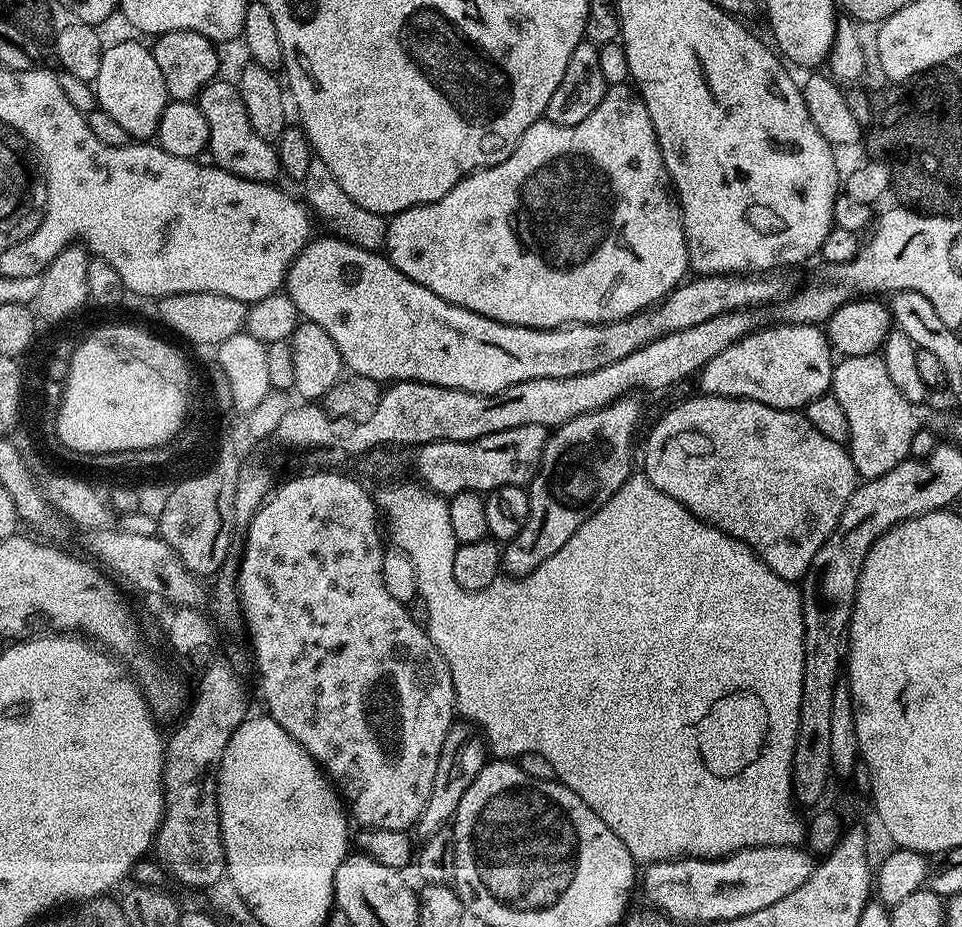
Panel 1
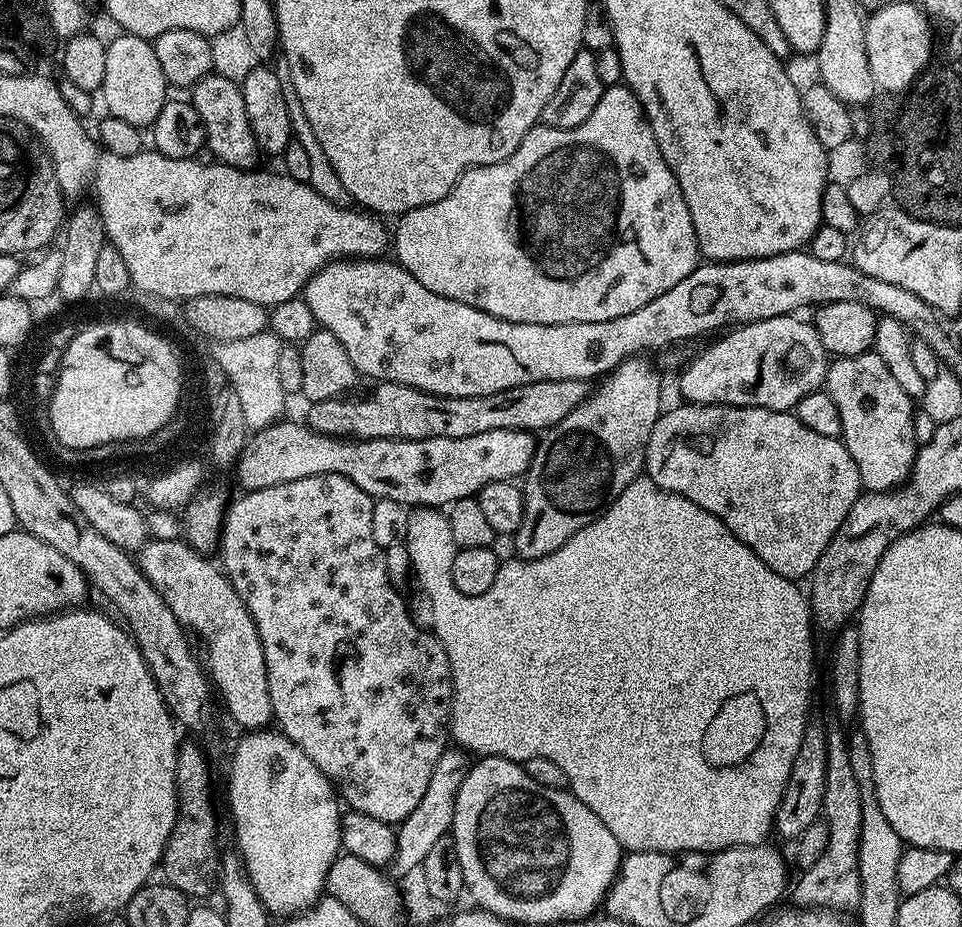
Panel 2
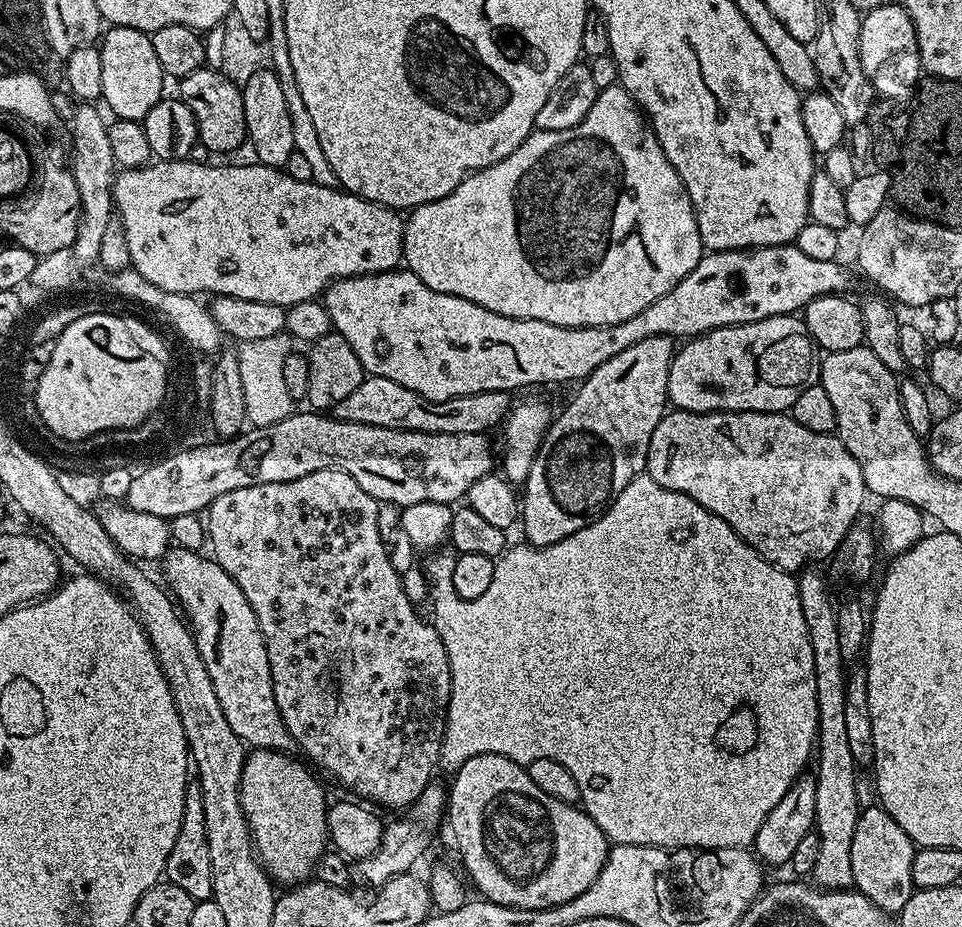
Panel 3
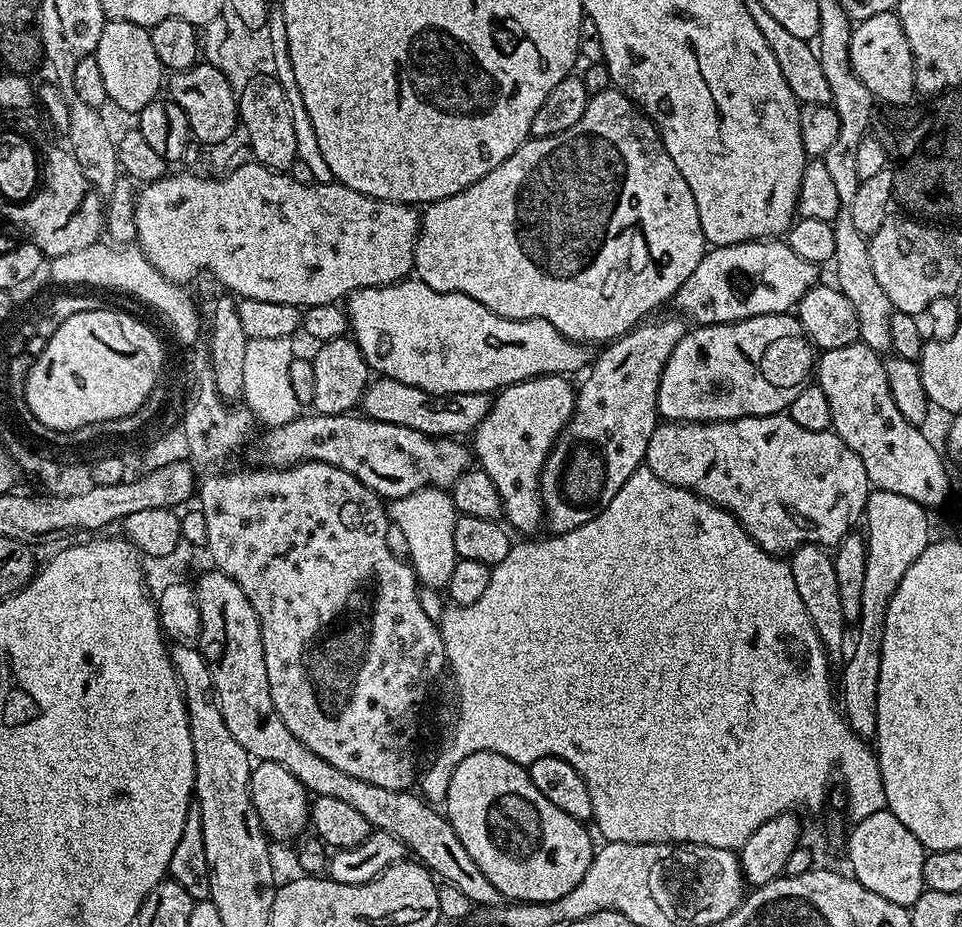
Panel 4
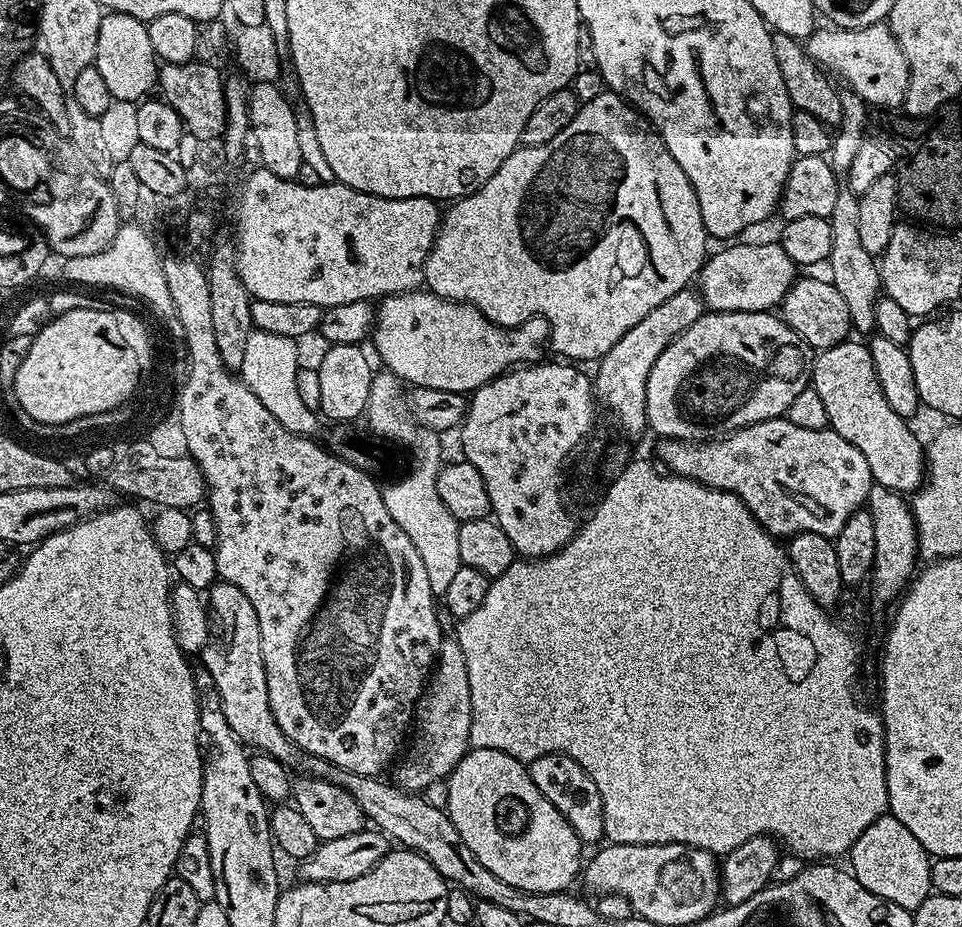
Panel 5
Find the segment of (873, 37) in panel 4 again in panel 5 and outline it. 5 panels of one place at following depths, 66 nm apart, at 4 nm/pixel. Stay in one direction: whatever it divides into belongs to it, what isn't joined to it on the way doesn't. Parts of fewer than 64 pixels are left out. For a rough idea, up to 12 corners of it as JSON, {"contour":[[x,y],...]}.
{"contour":[[887,23],[820,26],[806,47],[869,106],[899,109],[908,63]]}

